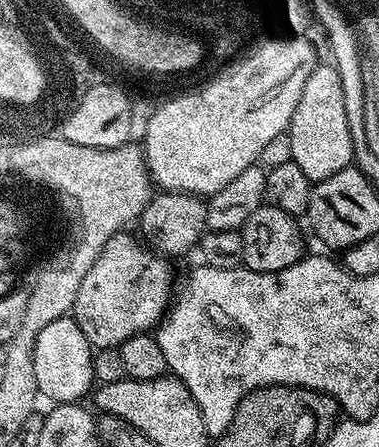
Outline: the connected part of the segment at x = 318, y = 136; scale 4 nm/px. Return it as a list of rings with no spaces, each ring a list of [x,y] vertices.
[[[316,65],[309,80],[305,80],[305,89],[301,91],[301,100],[297,100],[285,142],[291,145],[290,161],[295,162],[313,184],[329,180],[333,172],[341,172],[352,165],[353,140],[350,139],[349,121],[345,114],[341,76],[334,65]]]

